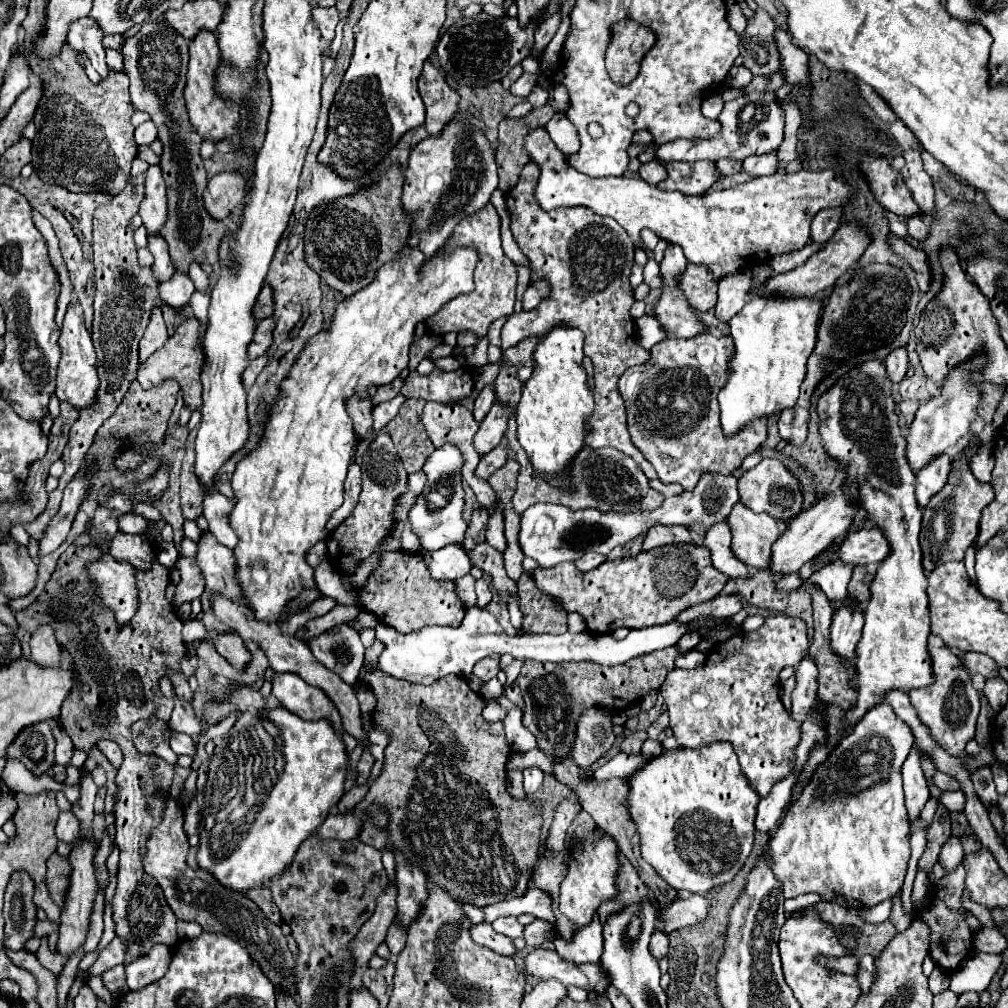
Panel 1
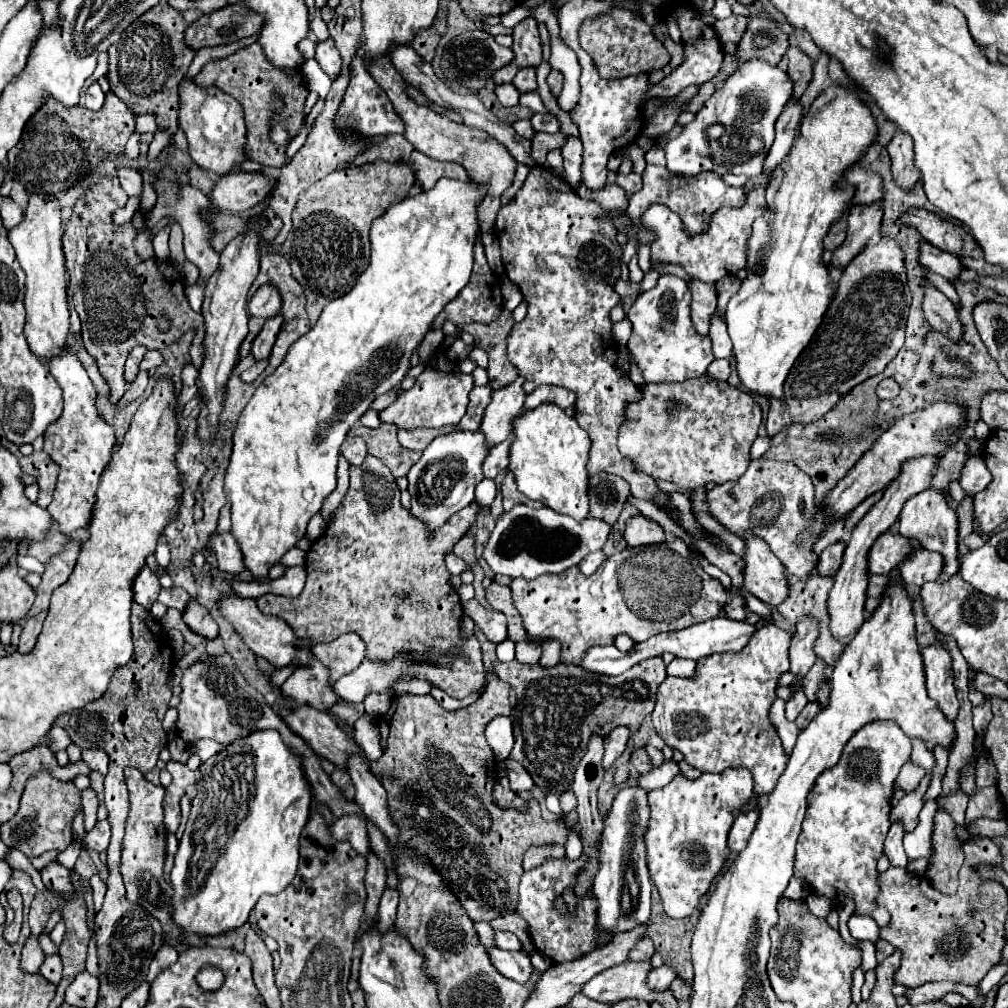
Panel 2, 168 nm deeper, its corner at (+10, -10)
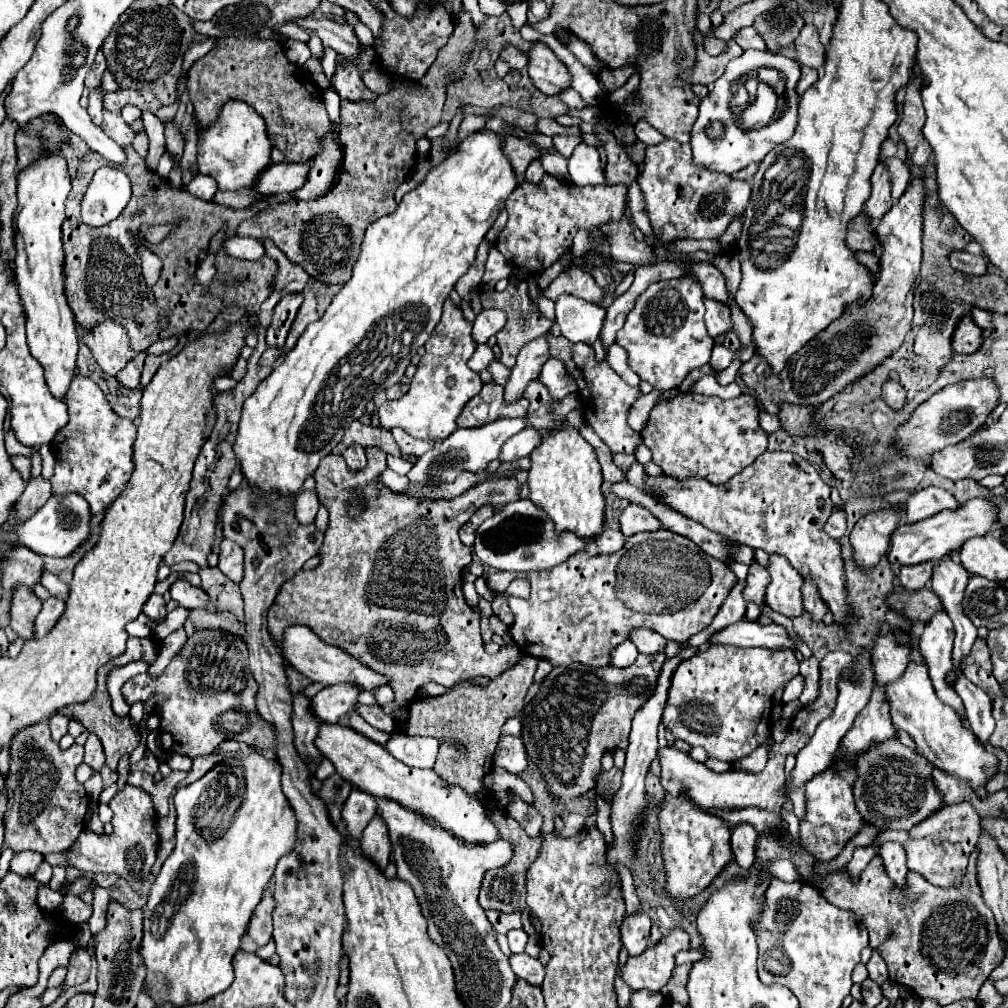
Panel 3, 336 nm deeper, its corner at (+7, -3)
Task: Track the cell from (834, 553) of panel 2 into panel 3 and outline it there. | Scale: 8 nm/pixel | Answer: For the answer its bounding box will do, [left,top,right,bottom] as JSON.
[824,508,846,540]

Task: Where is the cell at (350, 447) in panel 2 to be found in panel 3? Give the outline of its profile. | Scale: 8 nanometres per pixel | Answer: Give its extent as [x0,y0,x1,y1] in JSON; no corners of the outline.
[342,446,366,472]

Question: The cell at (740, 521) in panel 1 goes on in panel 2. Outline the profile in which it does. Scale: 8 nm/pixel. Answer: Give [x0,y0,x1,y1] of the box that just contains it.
[743,535,787,605]

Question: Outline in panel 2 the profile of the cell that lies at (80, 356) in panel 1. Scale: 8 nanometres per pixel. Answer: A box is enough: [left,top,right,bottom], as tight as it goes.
[45,349,115,541]

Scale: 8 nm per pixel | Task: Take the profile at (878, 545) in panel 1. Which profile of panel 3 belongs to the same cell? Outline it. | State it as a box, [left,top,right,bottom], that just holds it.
[888,498,998,564]

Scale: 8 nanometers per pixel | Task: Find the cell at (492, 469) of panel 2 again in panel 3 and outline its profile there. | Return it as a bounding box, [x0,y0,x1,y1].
[500,428,542,462]

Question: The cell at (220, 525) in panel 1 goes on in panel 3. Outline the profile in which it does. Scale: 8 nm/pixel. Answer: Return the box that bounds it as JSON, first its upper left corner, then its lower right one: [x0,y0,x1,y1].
[218,540,244,582]

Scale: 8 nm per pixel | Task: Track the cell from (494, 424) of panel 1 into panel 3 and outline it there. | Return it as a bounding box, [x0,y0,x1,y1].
[504,336,550,402]

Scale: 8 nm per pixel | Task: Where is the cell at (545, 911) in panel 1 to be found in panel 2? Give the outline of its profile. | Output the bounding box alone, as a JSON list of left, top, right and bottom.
[517,855,597,963]

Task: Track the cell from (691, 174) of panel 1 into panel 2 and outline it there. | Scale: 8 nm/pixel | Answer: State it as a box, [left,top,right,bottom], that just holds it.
[627,149,745,231]

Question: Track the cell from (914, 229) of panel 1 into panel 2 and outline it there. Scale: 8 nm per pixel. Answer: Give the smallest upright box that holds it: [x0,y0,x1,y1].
[919,241,963,279]

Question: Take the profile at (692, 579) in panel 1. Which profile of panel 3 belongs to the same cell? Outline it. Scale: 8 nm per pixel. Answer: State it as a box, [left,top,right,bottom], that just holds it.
[486,530,738,668]

